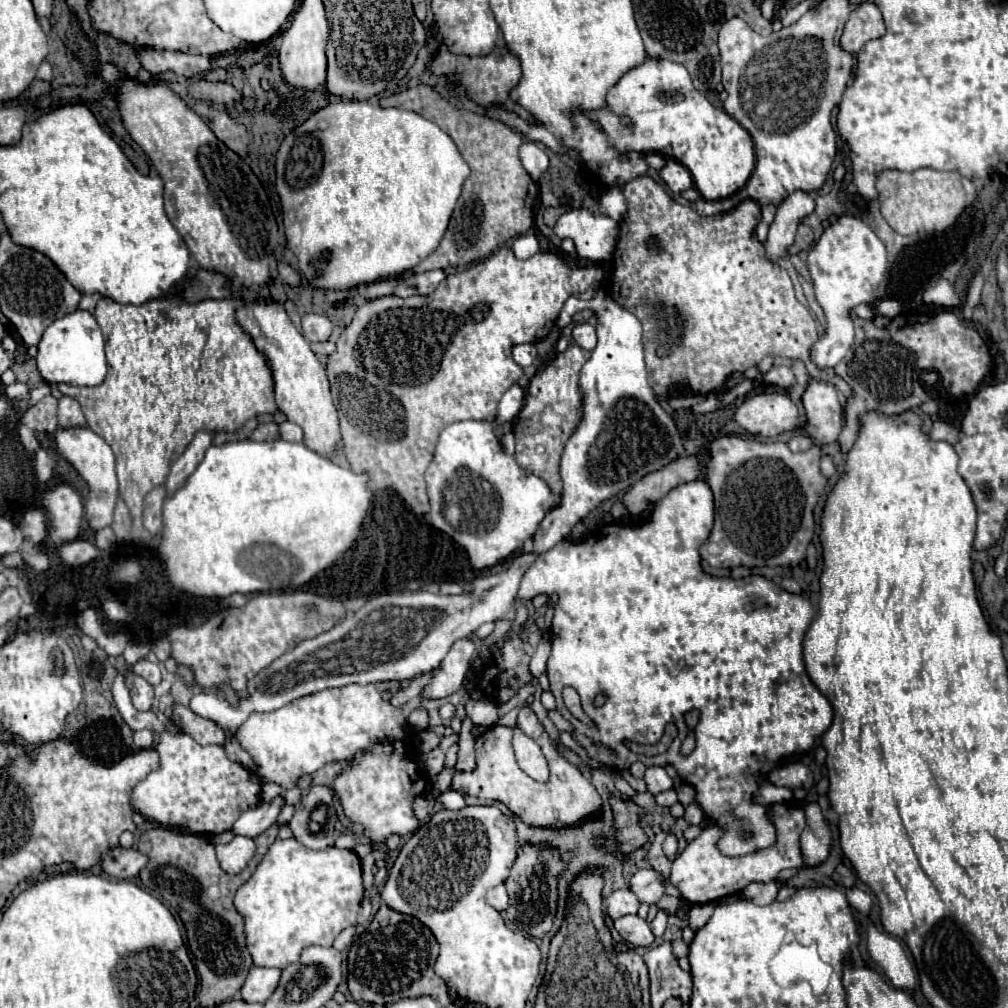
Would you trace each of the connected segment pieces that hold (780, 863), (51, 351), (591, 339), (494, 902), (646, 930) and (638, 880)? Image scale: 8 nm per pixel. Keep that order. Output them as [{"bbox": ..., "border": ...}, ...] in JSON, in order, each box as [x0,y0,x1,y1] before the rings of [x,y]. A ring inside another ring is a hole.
[{"bbox":[669,802,805,904],"border":[[[781,802],[781,804],[771,804],[767,814],[779,830],[775,844],[769,848],[757,850],[753,854],[737,856],[737,858],[727,858],[717,848],[717,842],[723,836],[723,828],[719,824],[713,824],[713,826],[705,826],[703,832],[695,840],[691,840],[681,854],[677,854],[669,880],[681,890],[685,900],[693,904],[715,902],[723,896],[733,896],[741,892],[751,882],[771,882],[785,868],[803,868],[799,836],[805,828],[805,812],[801,808],[791,808],[789,804]]]},{"bbox":[37,310,107,386],"border":[[[75,310],[59,320],[53,320],[45,328],[37,348],[39,348],[37,368],[49,384],[67,382],[77,386],[97,386],[103,382],[107,374],[107,362],[105,362],[105,350],[103,350],[105,340],[91,312]]]},{"bbox":[573,322,597,350],"border":[[[583,322],[583,324],[577,324],[573,328],[573,340],[583,348],[583,350],[593,350],[595,344],[597,344],[597,334],[595,334],[595,326]]]},{"bbox":[487,884,507,912],"border":[[[499,884],[499,886],[491,888],[491,890],[487,892],[487,902],[489,902],[495,910],[503,912],[503,910],[507,908],[507,892],[505,892],[505,886]]]},{"bbox":[615,916,655,948],"border":[[[621,916],[621,918],[615,920],[615,928],[633,946],[649,948],[653,944],[653,940],[655,940],[649,922],[641,920],[639,916]]]},{"bbox":[631,868,665,904],"border":[[[653,868],[637,870],[631,878],[631,890],[637,894],[637,898],[645,904],[655,904],[665,894],[665,882],[661,880],[661,872]]]}]

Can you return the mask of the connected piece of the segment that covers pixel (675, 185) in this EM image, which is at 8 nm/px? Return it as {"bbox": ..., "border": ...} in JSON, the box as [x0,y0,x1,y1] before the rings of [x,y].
{"bbox":[659,160,693,194],"border":[[[667,160],[667,166],[663,170],[659,170],[659,176],[661,180],[669,186],[671,192],[679,194],[679,192],[685,192],[689,188],[693,188],[693,178],[691,178],[691,172],[677,160]]]}

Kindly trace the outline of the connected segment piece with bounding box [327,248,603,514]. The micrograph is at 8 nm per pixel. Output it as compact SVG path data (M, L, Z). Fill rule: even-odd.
M501 248L487 262L447 276L437 292L427 298L383 296L357 308L353 322L337 340L337 350L327 358L327 376L341 422L343 452L353 472L369 472L369 488L373 488L373 474L381 472L413 512L427 514L429 498L423 474L433 460L441 430L459 420L493 420L501 396L523 374L523 368L511 358L511 348L545 338L545 326L557 320L565 300L585 292L587 286L601 278L603 268L597 264L571 266L563 258L545 252L517 260L513 250Z

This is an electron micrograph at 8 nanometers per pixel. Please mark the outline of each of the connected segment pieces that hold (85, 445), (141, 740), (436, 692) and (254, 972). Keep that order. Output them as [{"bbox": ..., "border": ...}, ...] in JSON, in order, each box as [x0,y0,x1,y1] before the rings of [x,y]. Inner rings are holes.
[{"bbox":[55,426,119,530],"border":[[[87,426],[79,428],[57,428],[55,432],[55,444],[59,454],[79,472],[79,476],[89,484],[89,500],[85,502],[85,516],[89,520],[89,526],[93,530],[101,530],[105,526],[111,526],[113,522],[113,508],[115,500],[119,496],[117,492],[117,474],[115,474],[115,456],[111,446],[95,434]]]},{"bbox":[133,730,153,748],"border":[[[137,730],[133,738],[135,738],[137,748],[151,748],[153,746],[153,732],[151,730]]]},{"bbox":[419,638,475,700],"border":[[[467,638],[457,640],[457,644],[453,644],[445,660],[439,664],[439,668],[431,672],[433,678],[421,690],[419,696],[429,700],[429,698],[447,698],[455,694],[465,680],[465,672],[469,668],[473,650],[475,650],[475,642],[467,642]]]},{"bbox":[241,968,281,1004],"border":[[[251,968],[249,976],[241,988],[241,998],[245,1002],[263,1004],[277,988],[281,970],[279,968]]]}]

